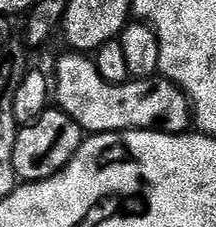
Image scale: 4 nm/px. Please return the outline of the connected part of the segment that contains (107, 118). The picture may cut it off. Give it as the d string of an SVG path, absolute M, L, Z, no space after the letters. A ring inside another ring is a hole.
M67 52L56 62L54 102L89 135L117 134L123 130L161 130L183 134L193 125L192 103L176 83L163 76L110 84L102 80L95 61L79 52Z

